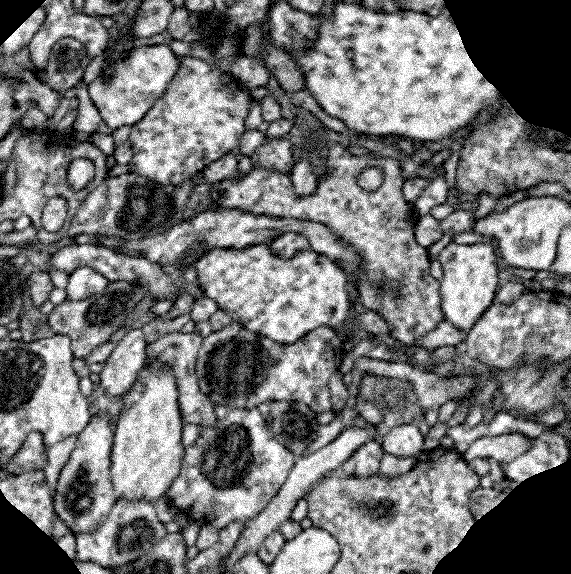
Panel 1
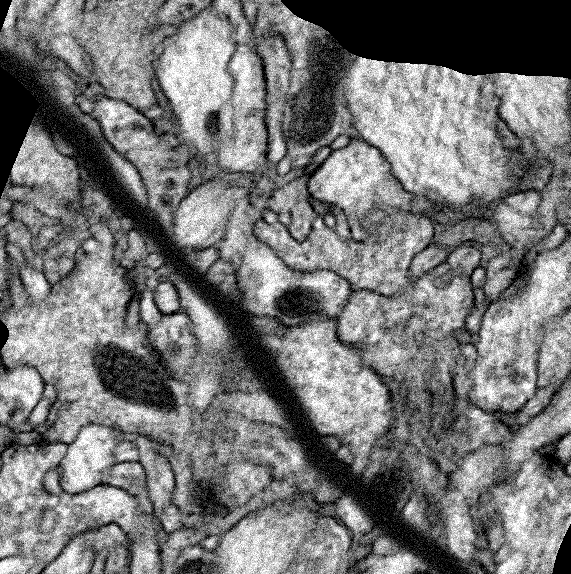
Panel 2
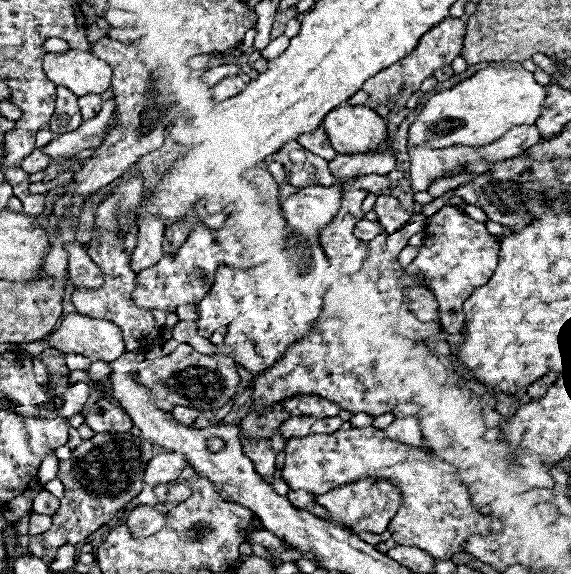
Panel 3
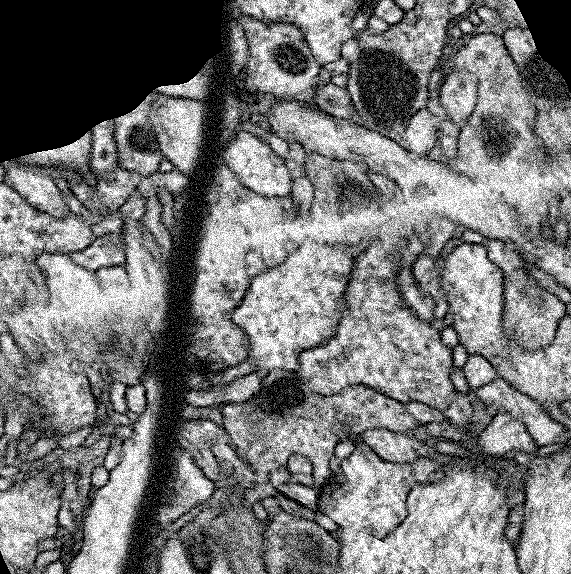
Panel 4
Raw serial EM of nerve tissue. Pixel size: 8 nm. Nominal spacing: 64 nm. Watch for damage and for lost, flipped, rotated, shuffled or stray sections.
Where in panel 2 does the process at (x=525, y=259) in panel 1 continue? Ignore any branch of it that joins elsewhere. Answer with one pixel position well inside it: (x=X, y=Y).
(x=245, y=151)

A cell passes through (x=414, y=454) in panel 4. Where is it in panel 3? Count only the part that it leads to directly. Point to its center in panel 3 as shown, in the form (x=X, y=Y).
(x=425, y=304)

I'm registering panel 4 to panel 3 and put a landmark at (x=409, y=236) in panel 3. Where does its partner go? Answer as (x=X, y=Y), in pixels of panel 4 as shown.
(x=326, y=464)

